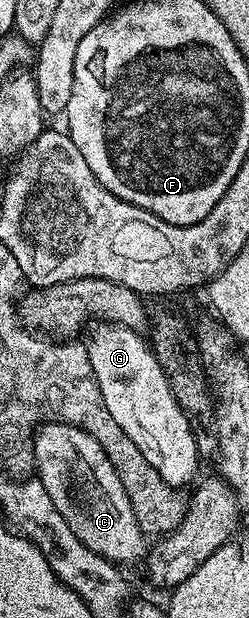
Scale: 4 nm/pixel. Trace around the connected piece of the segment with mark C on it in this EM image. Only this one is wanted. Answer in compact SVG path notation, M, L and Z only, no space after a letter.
M45 422L36 429L34 447L38 478L42 486L46 486L46 494L54 498L58 514L66 518L76 537L94 550L94 554L117 566L143 561L146 556L145 529L141 528L134 514L134 506L118 470L114 470L106 450L88 429L73 424Z

